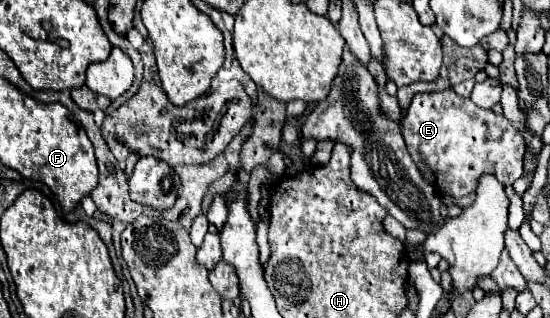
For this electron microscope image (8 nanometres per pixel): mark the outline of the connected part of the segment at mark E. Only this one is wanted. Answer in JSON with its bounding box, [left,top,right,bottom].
[402,88,524,198]

